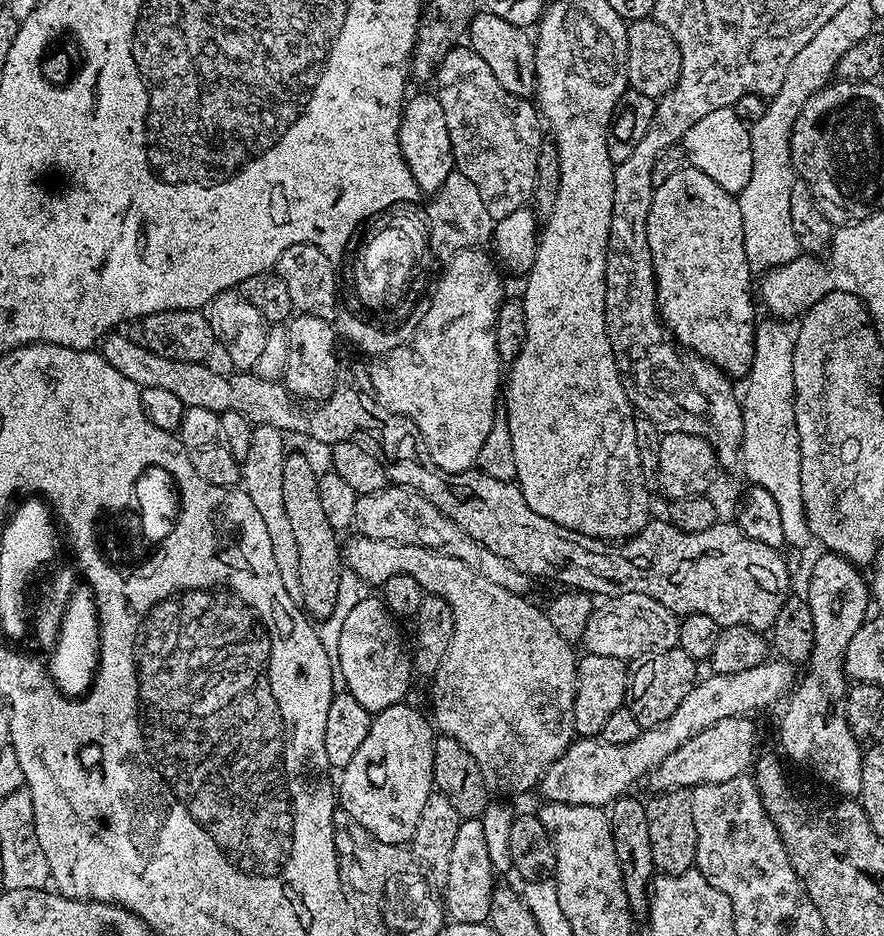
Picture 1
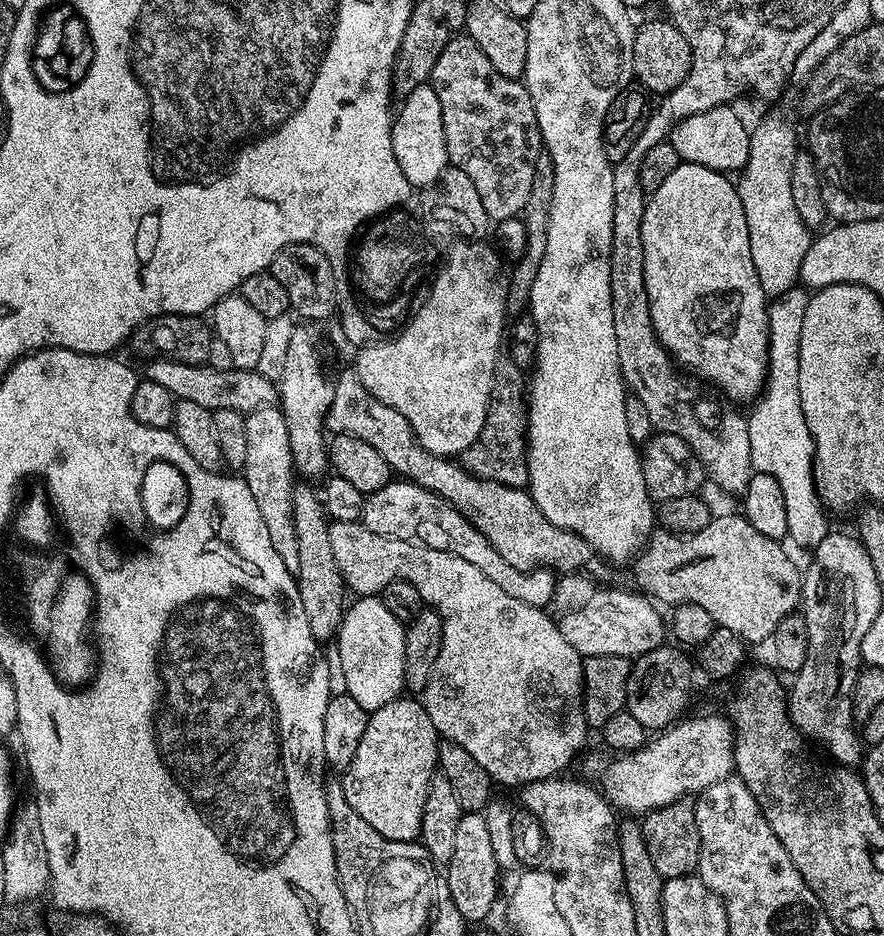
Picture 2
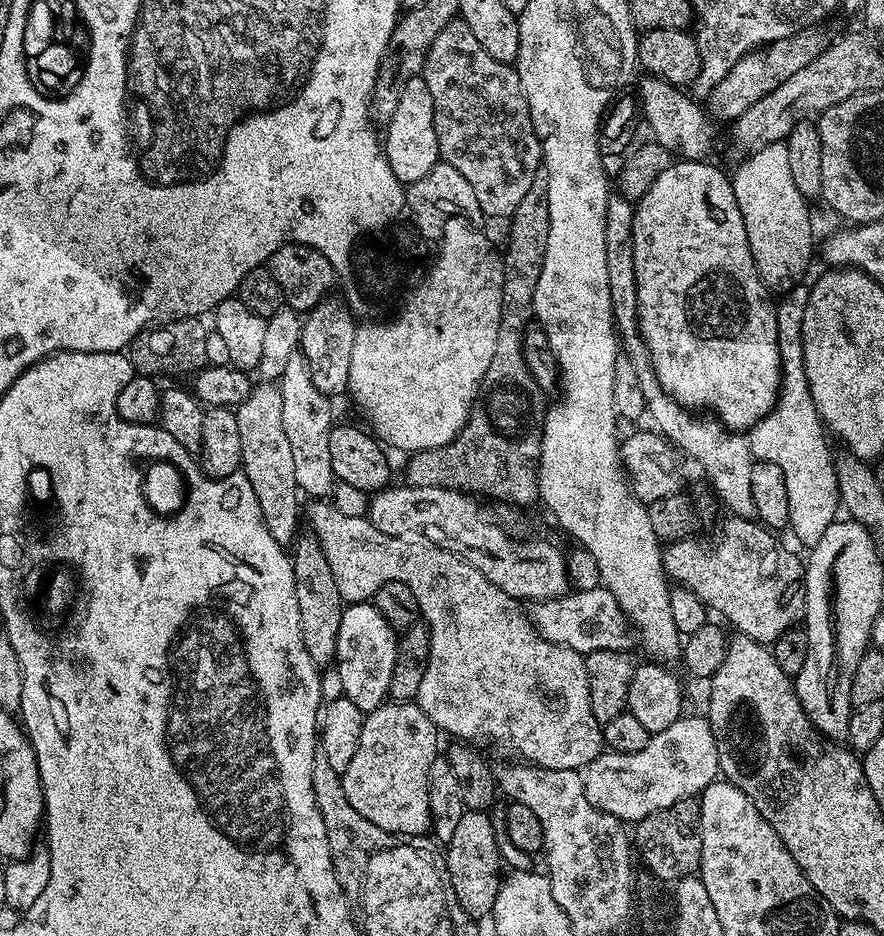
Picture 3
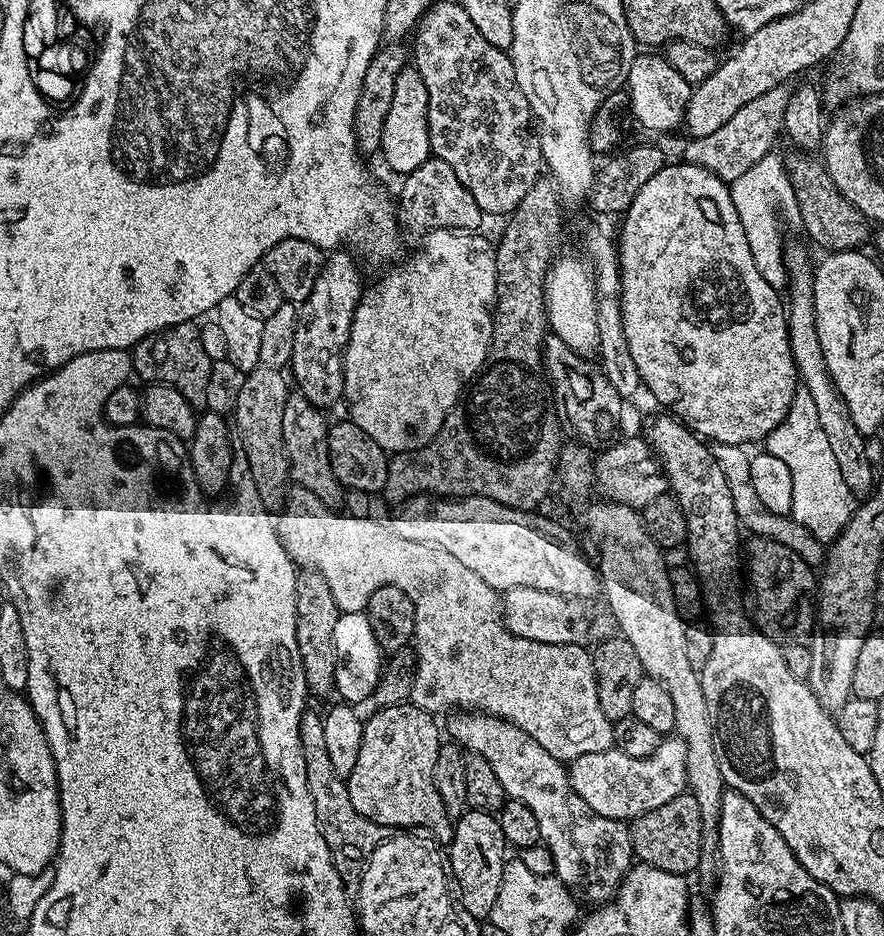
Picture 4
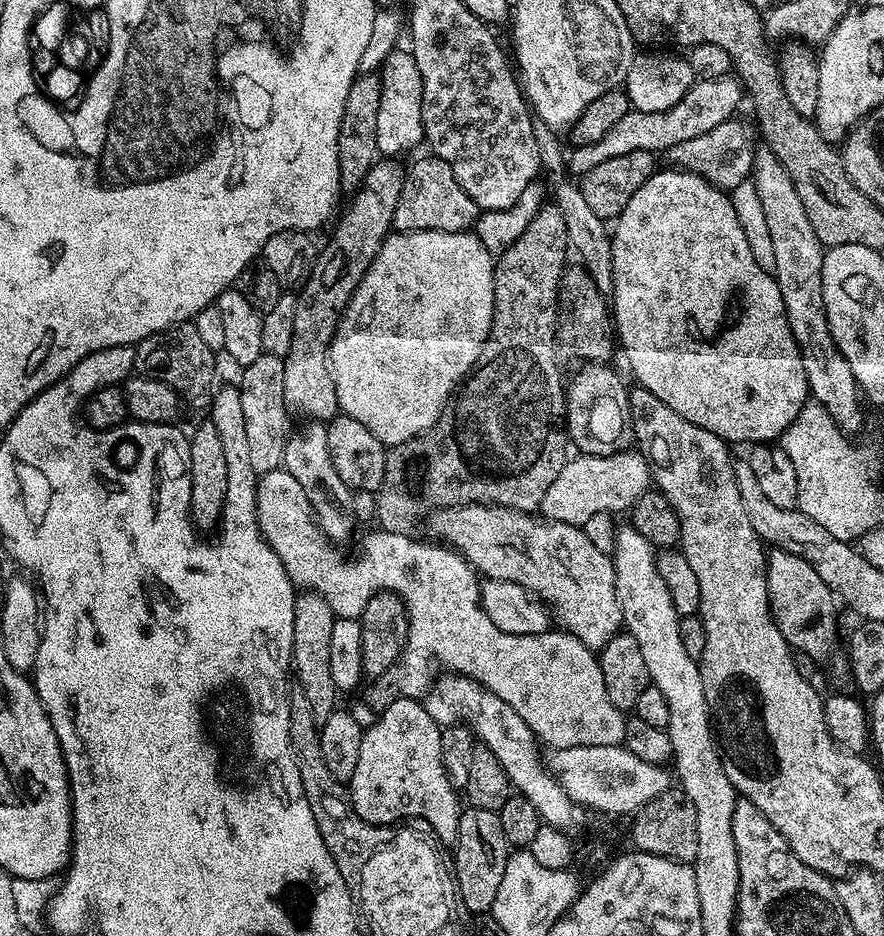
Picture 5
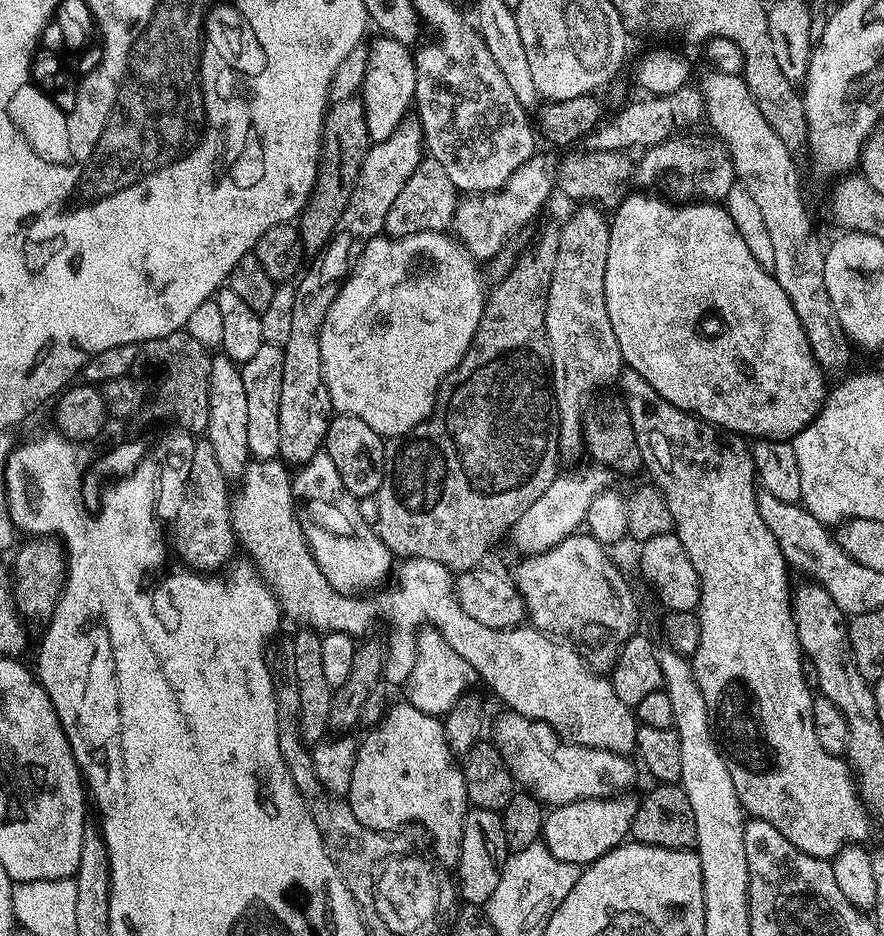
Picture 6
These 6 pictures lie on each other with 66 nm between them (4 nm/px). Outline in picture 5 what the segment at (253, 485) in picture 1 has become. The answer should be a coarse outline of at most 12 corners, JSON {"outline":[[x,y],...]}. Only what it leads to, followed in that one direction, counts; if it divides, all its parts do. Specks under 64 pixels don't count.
{"outline":[[284,362],[243,365],[238,387],[250,466],[283,465],[290,413]]}

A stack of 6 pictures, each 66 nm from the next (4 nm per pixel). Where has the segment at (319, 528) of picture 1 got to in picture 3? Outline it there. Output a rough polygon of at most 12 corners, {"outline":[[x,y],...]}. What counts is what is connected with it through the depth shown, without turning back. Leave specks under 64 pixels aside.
{"outline":[[316,537],[294,544],[302,642],[336,659],[346,602]]}

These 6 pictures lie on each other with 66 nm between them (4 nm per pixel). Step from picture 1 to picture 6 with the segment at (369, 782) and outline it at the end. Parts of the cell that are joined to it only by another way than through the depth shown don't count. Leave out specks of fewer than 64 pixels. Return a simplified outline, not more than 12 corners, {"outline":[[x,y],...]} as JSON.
{"outline":[[401,702],[359,741],[346,797],[455,869],[470,807],[441,717]]}

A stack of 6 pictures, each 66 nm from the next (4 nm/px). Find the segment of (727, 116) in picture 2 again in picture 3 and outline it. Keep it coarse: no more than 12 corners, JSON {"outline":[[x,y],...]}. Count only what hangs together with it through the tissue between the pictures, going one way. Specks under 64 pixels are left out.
{"outline":[[643,78],[638,102],[653,139],[704,160],[711,117],[681,87]]}

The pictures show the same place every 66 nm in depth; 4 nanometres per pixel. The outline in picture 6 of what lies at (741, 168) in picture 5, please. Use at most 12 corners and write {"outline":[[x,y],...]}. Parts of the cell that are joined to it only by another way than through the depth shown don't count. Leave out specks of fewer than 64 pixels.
{"outline":[[719,139],[645,147],[635,183],[723,202],[737,183]]}

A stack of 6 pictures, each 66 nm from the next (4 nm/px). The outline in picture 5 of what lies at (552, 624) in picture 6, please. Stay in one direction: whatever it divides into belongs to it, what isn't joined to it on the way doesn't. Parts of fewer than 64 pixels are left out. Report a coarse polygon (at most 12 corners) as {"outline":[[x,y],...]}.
{"outline":[[490,504],[431,517],[477,573],[599,650],[624,619],[583,527]]}

